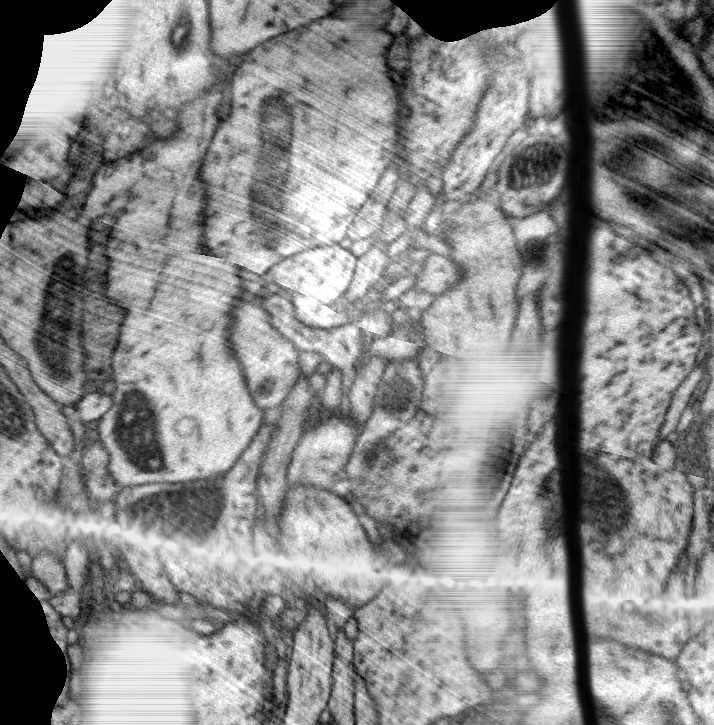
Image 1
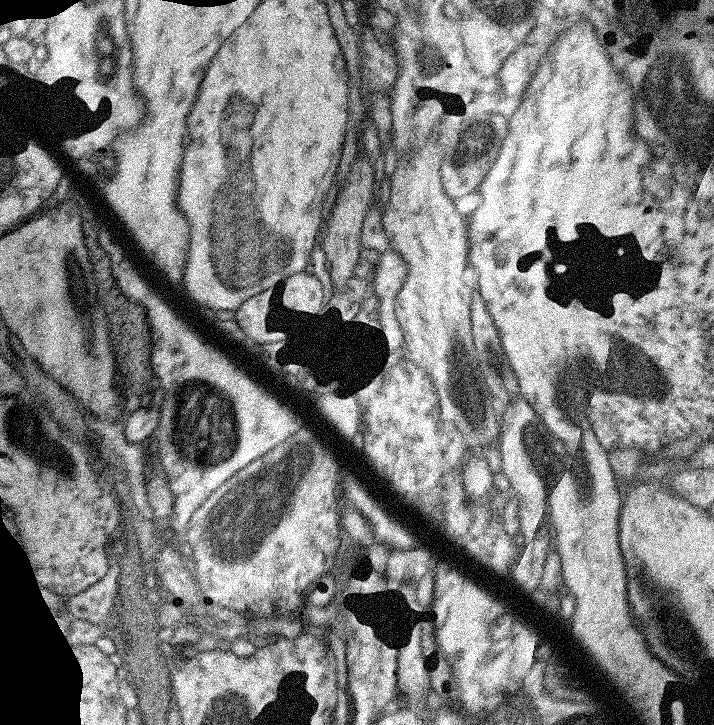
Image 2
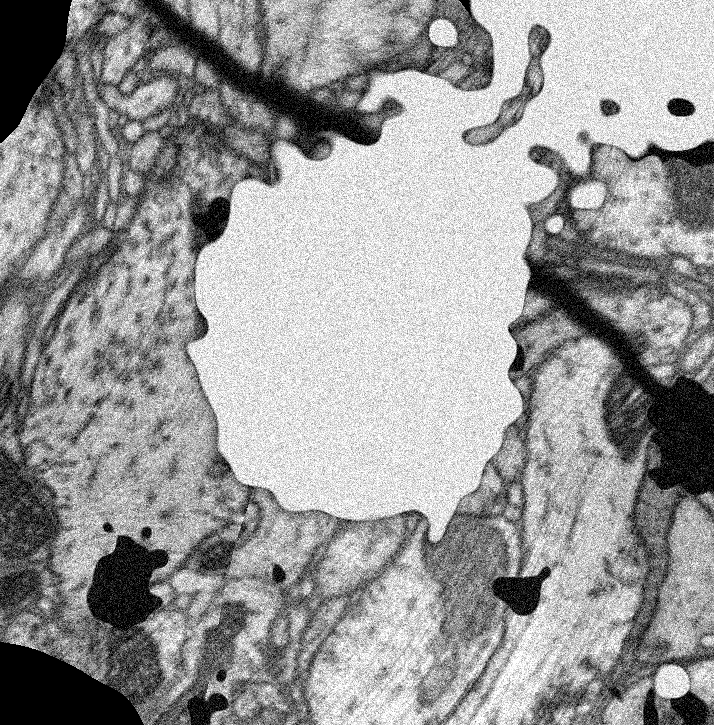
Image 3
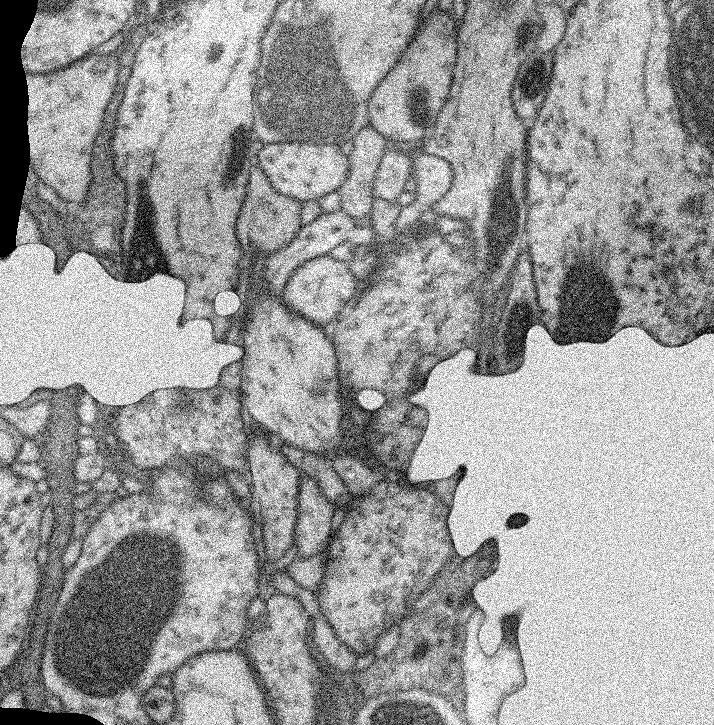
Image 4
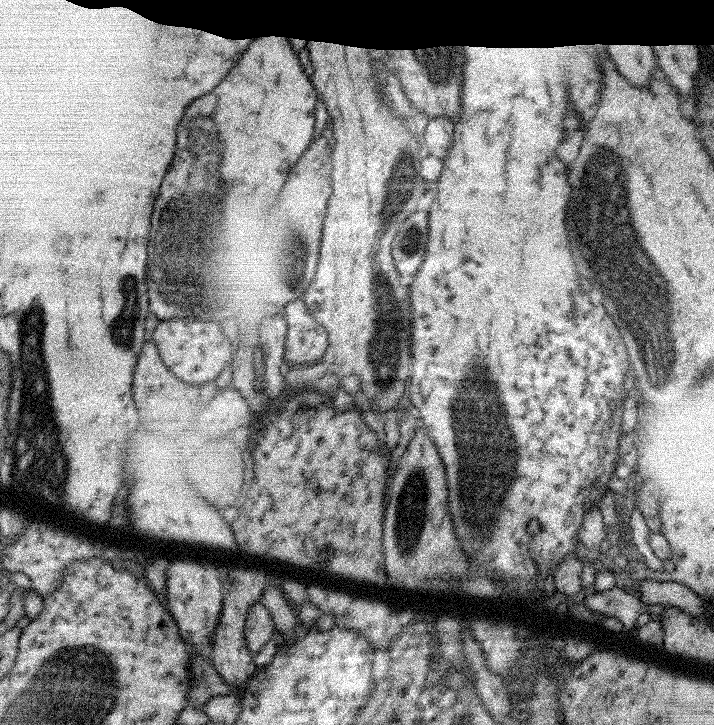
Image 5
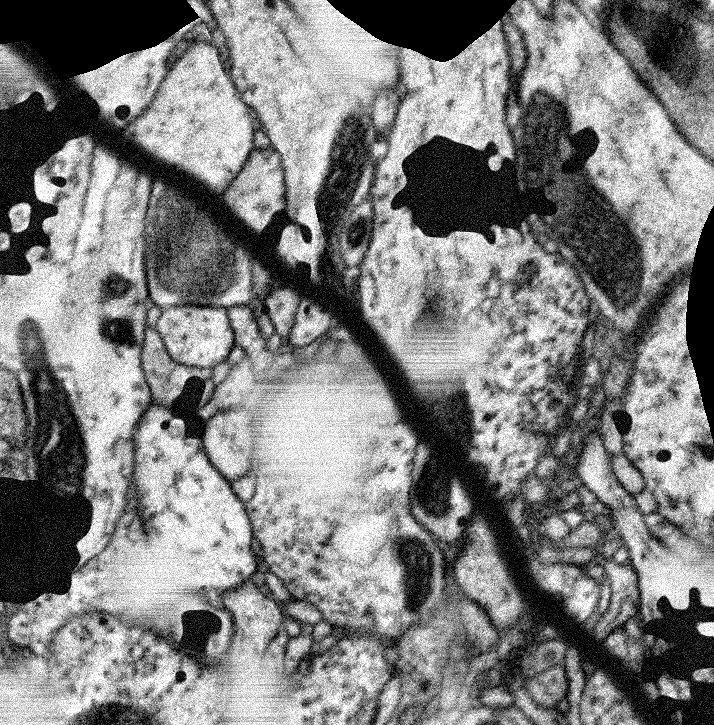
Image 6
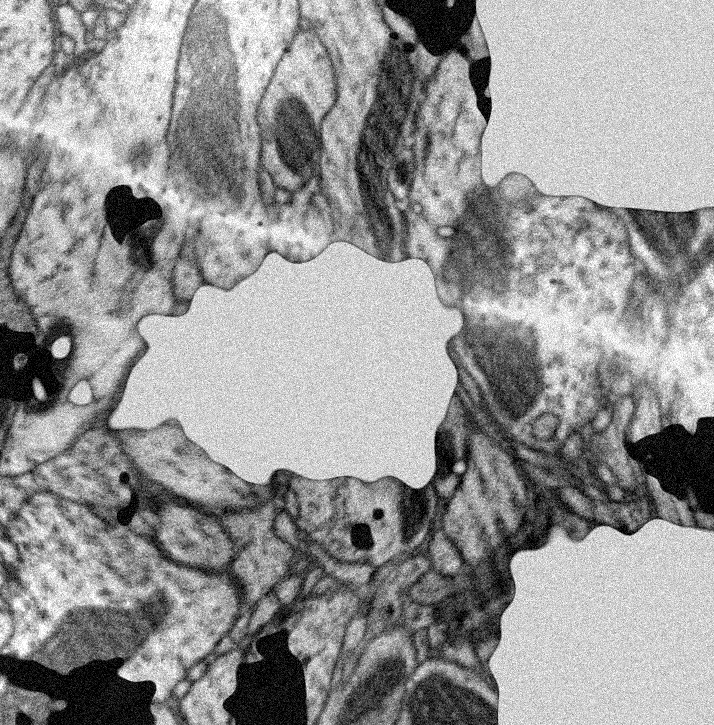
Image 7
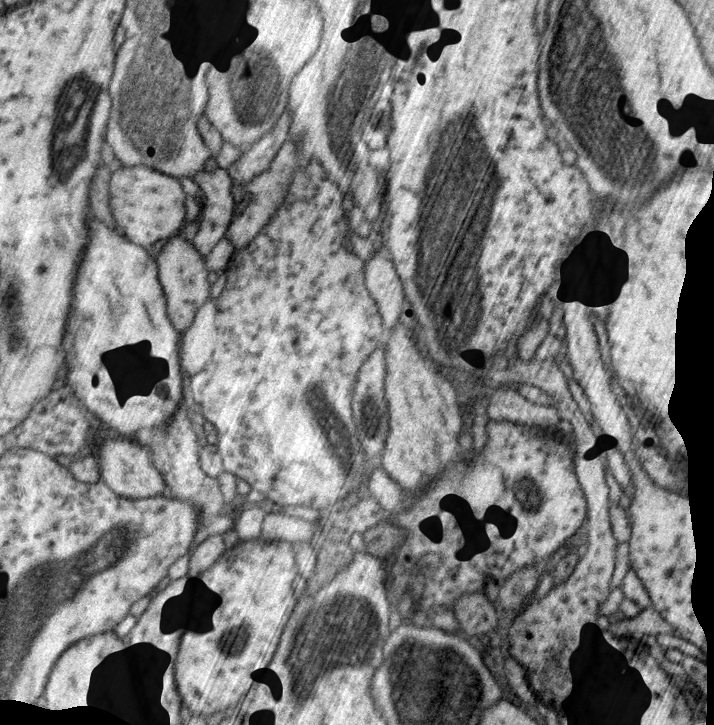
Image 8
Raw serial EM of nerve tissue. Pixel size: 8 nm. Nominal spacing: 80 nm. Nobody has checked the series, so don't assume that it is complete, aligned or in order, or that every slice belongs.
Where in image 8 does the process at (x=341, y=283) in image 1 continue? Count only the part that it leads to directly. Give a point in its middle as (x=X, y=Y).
(x=148, y=206)

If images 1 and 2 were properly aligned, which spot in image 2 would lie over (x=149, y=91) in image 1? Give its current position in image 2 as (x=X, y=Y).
(x=90, y=145)

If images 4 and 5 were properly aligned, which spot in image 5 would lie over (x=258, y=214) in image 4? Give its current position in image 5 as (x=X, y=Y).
(x=158, y=407)

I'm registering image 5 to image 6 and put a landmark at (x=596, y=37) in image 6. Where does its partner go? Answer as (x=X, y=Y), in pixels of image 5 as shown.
(x=675, y=95)

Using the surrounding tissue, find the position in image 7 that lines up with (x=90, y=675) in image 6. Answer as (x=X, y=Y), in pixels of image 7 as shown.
(x=70, y=571)

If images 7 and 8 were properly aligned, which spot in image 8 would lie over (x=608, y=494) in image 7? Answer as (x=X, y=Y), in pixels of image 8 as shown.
(x=549, y=421)

